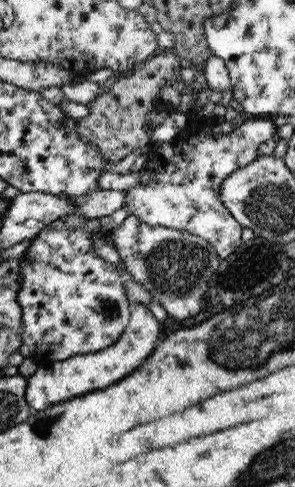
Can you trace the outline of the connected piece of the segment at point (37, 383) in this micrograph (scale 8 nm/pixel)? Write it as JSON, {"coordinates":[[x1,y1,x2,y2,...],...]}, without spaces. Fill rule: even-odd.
{"coordinates":[[137,303,131,307,131,316,119,340,106,347,98,350,96,353,85,353,76,355,64,361,55,361,49,365,39,366,39,368,27,378,25,389,25,398,27,404,35,412,42,411,50,407,68,401,76,395,90,393,94,389,104,389,126,377,126,373,132,373,138,369,146,357,152,353,156,339,160,335,161,324,156,320,150,308,142,303]]}

